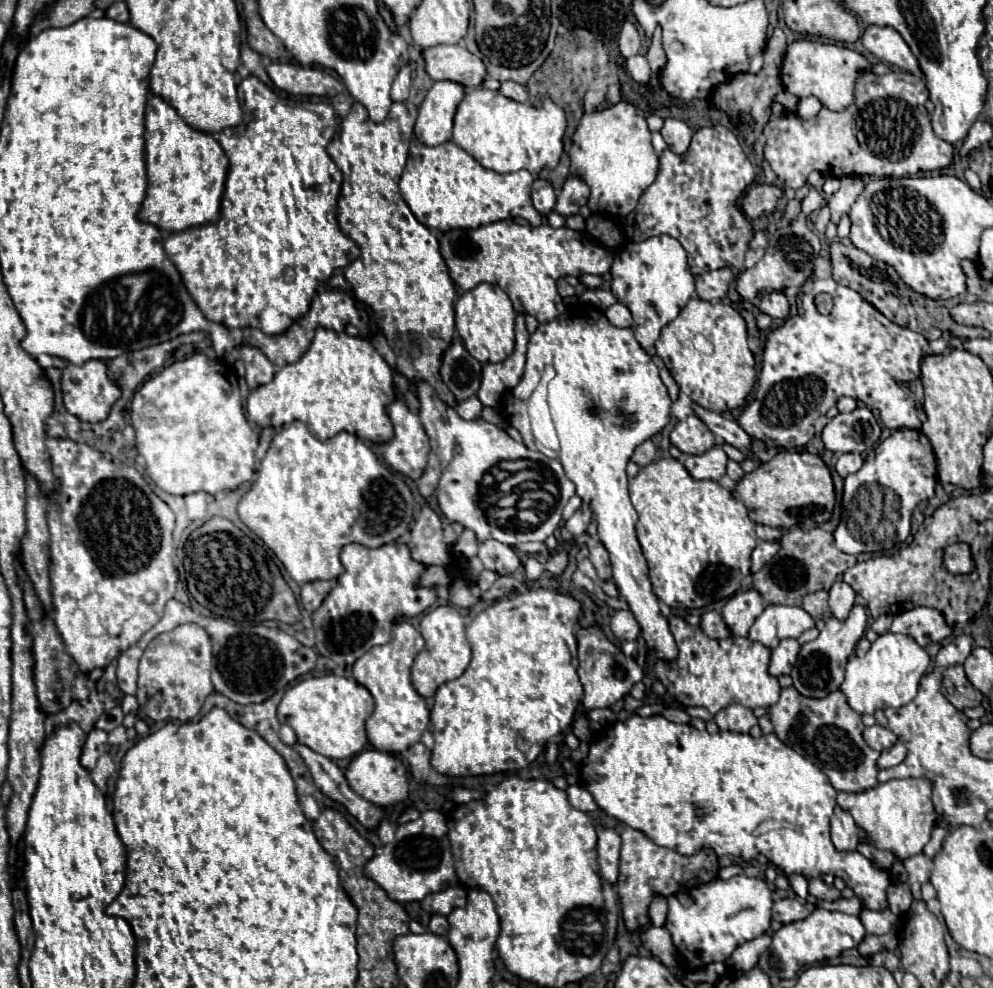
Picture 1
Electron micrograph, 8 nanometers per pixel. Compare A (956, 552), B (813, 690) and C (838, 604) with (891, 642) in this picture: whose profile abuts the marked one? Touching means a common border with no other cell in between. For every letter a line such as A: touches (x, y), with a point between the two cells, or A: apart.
A: apart
B: touches (844, 670)
C: apart

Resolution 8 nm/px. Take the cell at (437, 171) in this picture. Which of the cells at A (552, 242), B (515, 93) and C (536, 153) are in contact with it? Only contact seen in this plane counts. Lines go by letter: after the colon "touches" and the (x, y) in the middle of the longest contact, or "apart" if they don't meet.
A: touches (478, 226)
B: apart
C: touches (490, 168)

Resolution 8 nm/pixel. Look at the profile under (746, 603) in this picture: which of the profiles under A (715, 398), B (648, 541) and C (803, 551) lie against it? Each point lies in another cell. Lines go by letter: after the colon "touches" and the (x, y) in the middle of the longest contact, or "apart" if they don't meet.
A: apart
B: touches (731, 596)
C: touches (759, 594)

